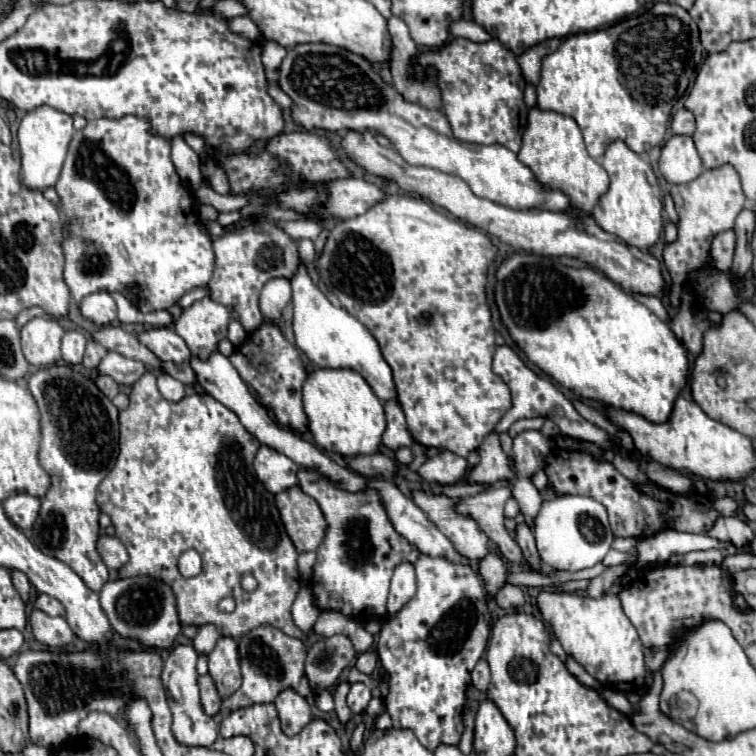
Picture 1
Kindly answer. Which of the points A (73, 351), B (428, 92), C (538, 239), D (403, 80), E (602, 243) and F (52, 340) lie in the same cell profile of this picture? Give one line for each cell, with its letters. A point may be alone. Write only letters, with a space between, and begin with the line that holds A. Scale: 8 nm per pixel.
A
B D
C E
F

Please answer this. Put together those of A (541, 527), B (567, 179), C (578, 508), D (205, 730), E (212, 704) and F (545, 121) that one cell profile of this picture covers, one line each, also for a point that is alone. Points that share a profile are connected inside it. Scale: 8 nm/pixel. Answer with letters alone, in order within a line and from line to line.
A C
B F
D
E

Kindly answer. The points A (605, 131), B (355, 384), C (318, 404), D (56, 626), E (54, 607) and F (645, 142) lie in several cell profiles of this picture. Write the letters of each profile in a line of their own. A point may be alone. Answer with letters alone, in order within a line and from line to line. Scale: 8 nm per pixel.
A F
B C
D
E

